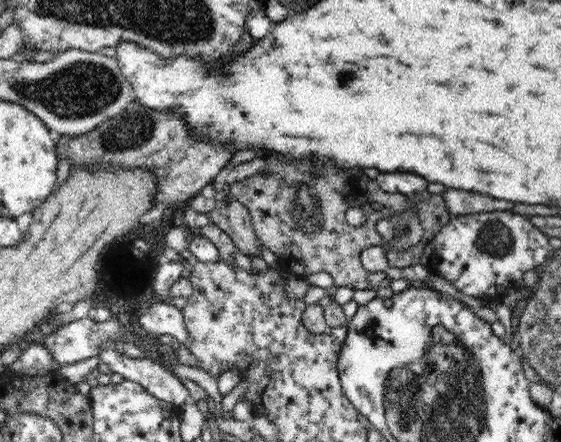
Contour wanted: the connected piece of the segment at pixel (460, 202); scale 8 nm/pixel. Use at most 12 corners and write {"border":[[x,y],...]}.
{"border":[[446,190],[452,216],[510,210],[515,204],[482,193]]}

